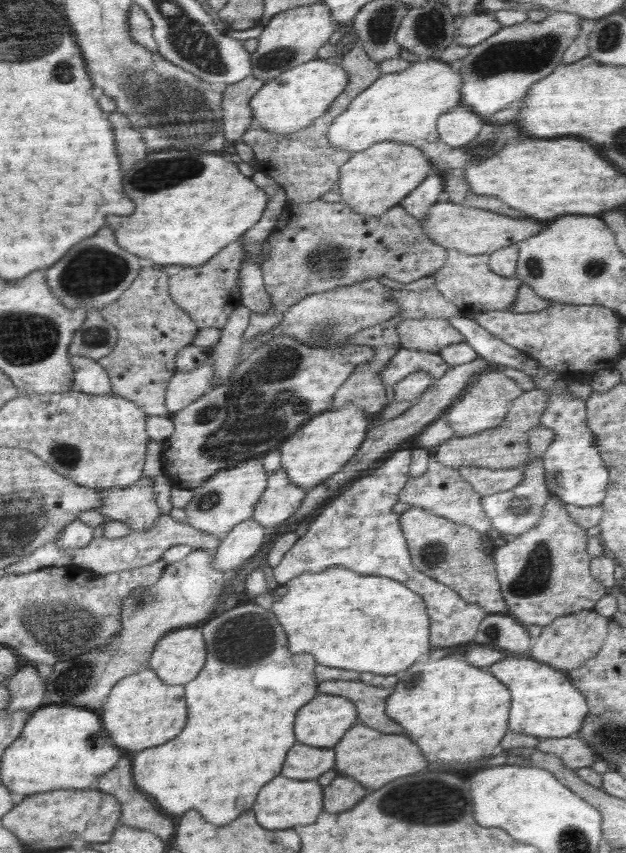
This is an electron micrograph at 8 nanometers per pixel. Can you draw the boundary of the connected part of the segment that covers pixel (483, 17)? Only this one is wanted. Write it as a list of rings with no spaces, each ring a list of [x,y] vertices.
[[[478,10],[471,15],[460,18],[453,44],[476,46],[486,38],[494,36],[502,28],[502,23],[492,12]]]

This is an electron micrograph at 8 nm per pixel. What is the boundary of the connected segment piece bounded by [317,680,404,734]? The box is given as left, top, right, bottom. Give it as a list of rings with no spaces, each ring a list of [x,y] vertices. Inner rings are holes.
[[[360,680],[320,681],[317,694],[346,697],[358,711],[358,723],[375,728],[384,734],[404,734],[404,728],[386,715],[386,700],[394,687],[377,687]]]

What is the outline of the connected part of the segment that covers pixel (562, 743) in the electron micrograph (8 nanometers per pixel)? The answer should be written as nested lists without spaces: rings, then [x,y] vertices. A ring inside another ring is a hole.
[[[575,735],[567,738],[542,739],[535,747],[544,753],[558,755],[562,763],[571,769],[593,767],[598,761],[592,747],[588,747]]]

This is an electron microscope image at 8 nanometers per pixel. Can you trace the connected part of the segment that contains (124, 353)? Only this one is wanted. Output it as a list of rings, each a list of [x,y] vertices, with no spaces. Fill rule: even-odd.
[[[156,266],[145,267],[116,302],[99,311],[119,334],[117,346],[98,360],[108,373],[112,393],[133,401],[148,415],[170,416],[165,406],[165,392],[176,372],[174,355],[192,343],[200,328],[170,297],[169,275]]]

